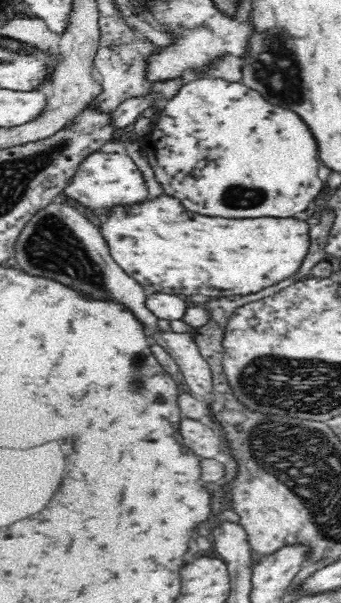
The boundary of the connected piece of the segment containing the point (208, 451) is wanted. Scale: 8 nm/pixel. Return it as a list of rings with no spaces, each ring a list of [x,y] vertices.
[[[181,419],[180,433],[184,443],[200,458],[210,459],[221,450],[221,440],[218,434],[204,421],[196,419]]]

